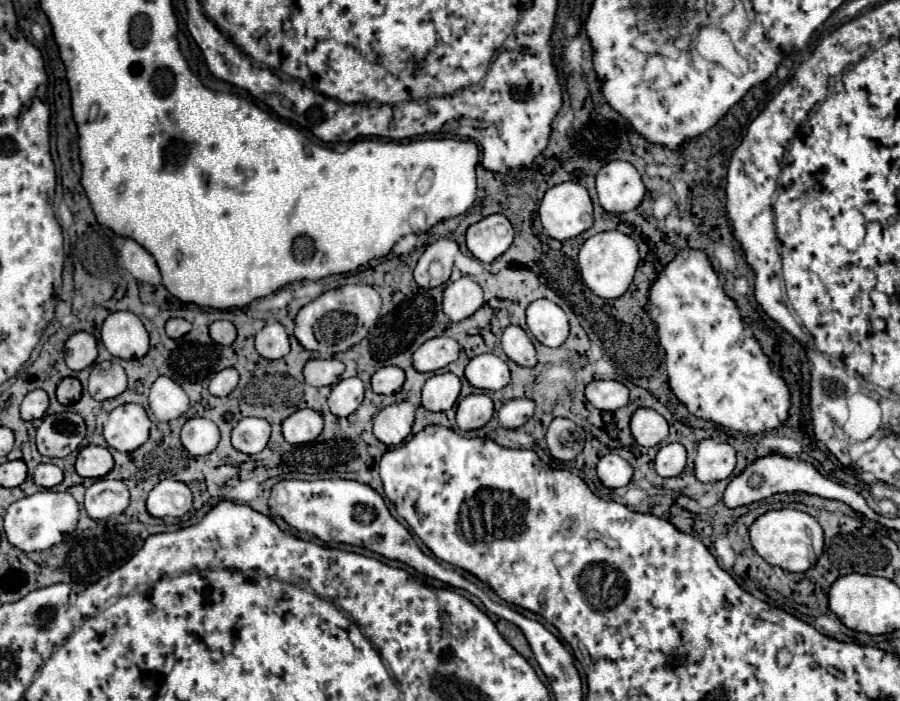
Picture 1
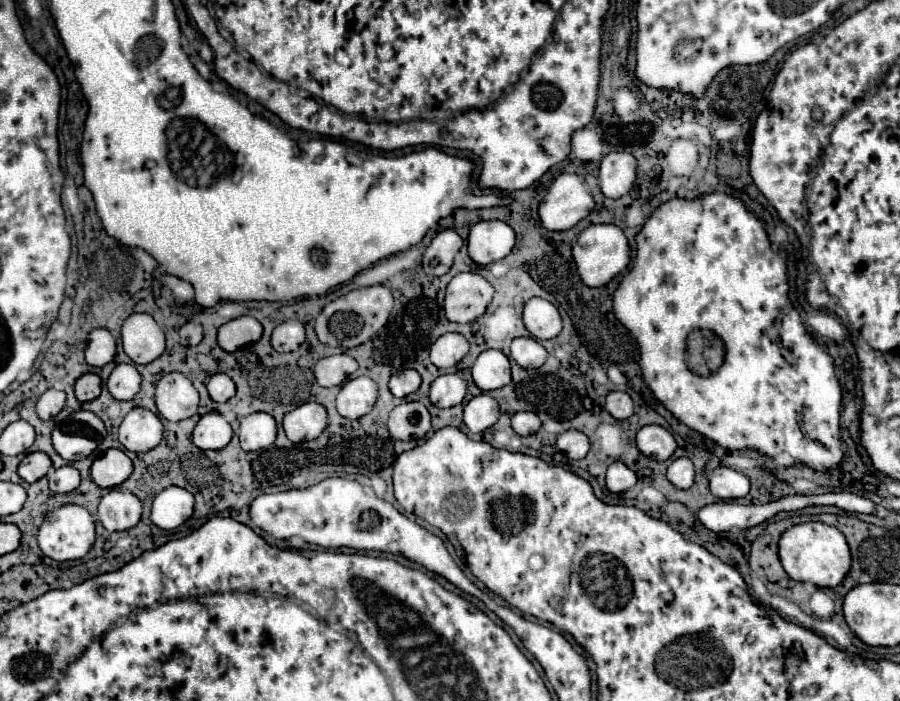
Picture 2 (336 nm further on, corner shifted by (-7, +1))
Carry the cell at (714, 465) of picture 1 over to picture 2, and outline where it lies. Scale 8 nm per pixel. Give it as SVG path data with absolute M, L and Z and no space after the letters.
M718 466L710 476L710 492L720 500L744 498L748 490L750 490L748 478L734 468Z

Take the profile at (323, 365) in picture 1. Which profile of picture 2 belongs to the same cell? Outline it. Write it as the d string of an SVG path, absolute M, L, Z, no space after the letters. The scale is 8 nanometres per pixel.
M338 354L338 356L322 358L314 366L314 376L320 386L332 388L332 386L340 386L356 370L358 370L358 362L350 354Z

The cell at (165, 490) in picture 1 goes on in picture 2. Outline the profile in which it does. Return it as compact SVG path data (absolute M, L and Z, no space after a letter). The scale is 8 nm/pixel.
M168 486L154 498L150 520L160 530L174 530L184 524L192 516L192 512L194 496L180 486Z

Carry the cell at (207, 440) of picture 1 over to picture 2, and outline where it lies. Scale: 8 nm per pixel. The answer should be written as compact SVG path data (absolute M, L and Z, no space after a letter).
M218 412L204 414L192 432L192 442L200 450L222 450L230 438L232 428Z

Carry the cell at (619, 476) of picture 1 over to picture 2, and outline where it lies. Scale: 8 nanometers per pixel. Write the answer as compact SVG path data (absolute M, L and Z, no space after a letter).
M612 462L606 472L606 486L610 492L622 494L636 484L636 474L624 462Z

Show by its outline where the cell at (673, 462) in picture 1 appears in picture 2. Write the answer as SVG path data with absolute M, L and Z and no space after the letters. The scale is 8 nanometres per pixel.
M678 458L674 460L670 466L668 466L668 472L666 472L668 480L680 488L680 490L688 490L692 484L694 484L694 466L692 466L692 460L690 458Z

